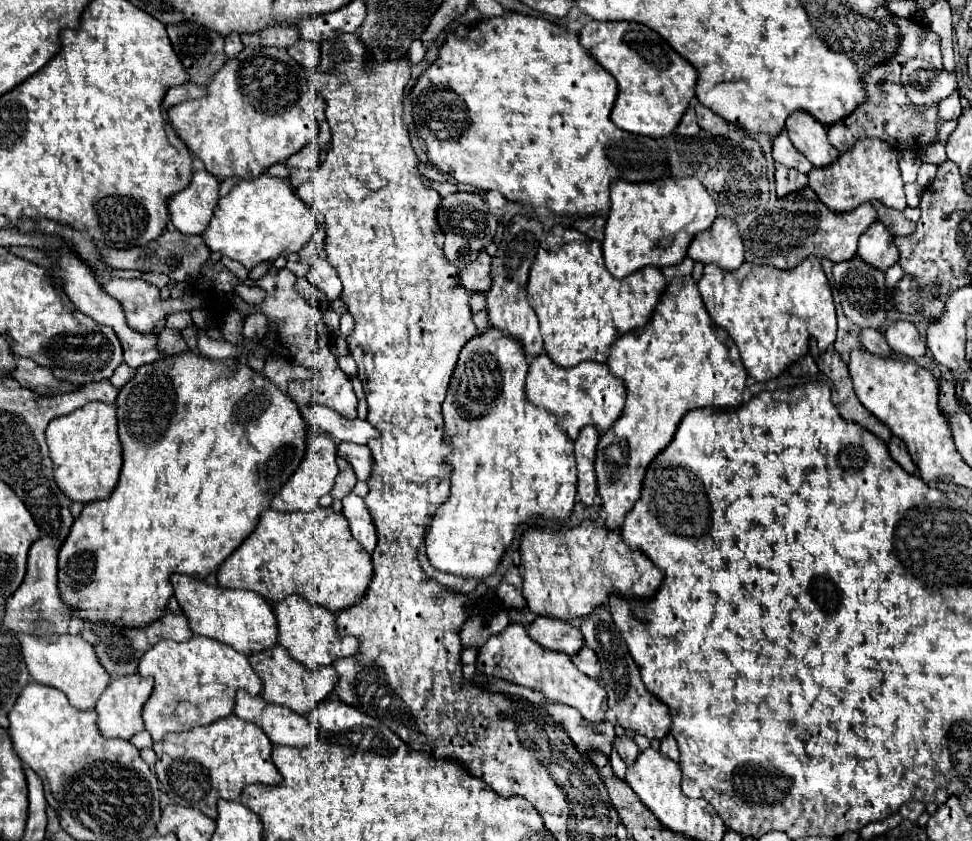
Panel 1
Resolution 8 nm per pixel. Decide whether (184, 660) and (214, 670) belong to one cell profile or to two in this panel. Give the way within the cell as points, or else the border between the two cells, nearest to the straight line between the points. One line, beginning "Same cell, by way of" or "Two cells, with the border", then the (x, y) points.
Same cell, by way of (199, 662)

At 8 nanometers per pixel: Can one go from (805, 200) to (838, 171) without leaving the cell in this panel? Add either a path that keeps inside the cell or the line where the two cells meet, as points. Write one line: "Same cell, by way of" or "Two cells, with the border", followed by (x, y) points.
Two cells, with the border (808, 187), (835, 214), (846, 214), (855, 211), (863, 204), (872, 203)

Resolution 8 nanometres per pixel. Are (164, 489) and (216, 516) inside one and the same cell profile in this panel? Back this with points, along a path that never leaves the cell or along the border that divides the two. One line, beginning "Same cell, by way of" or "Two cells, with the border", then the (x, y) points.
Same cell, by way of (175, 487), (183, 490), (203, 516)

